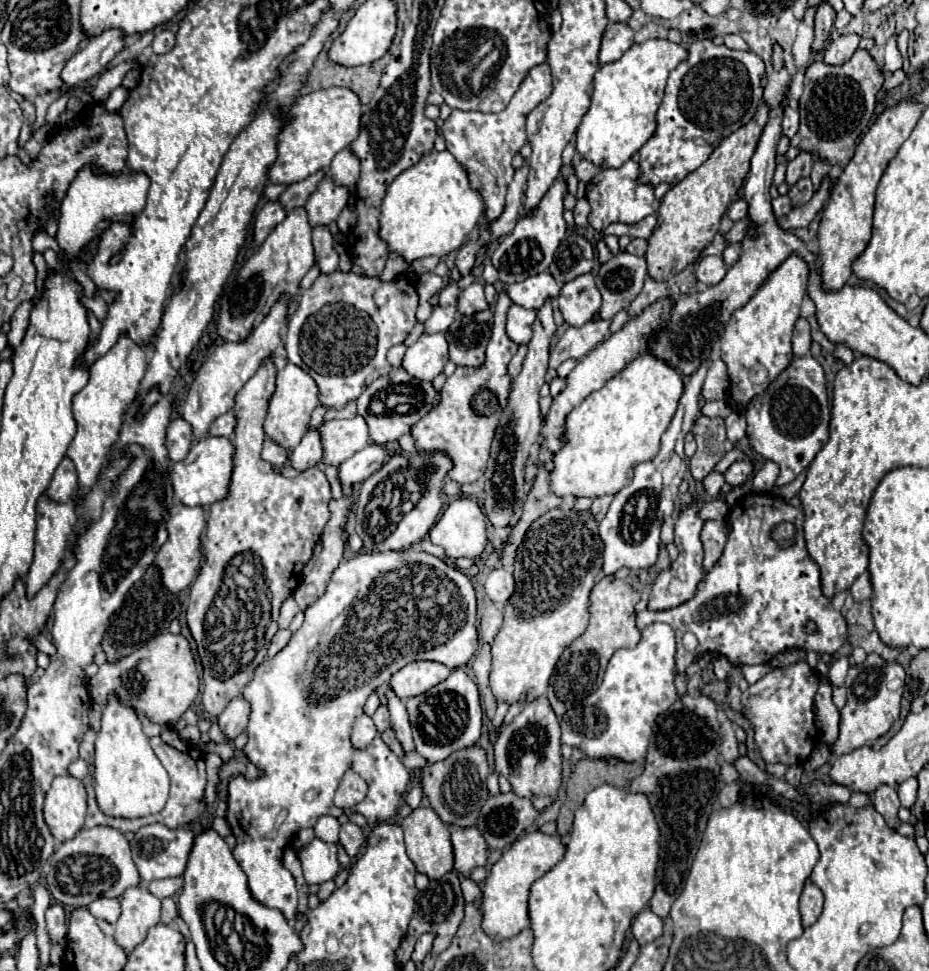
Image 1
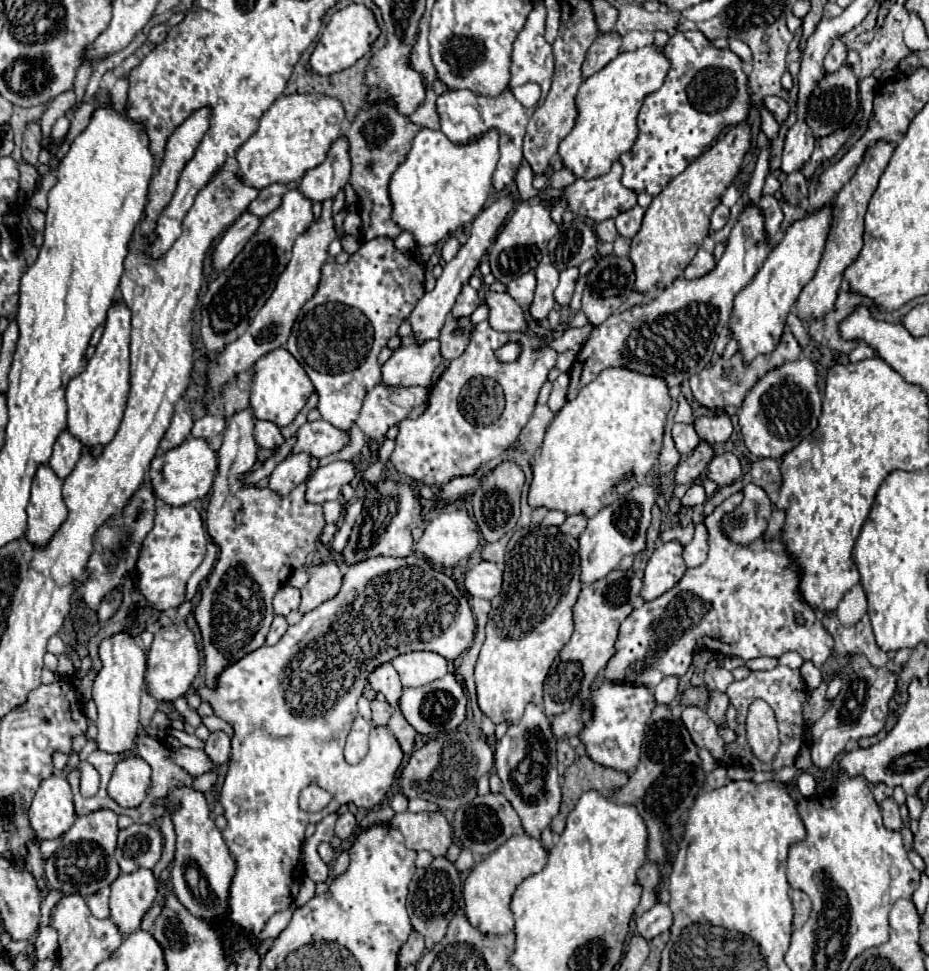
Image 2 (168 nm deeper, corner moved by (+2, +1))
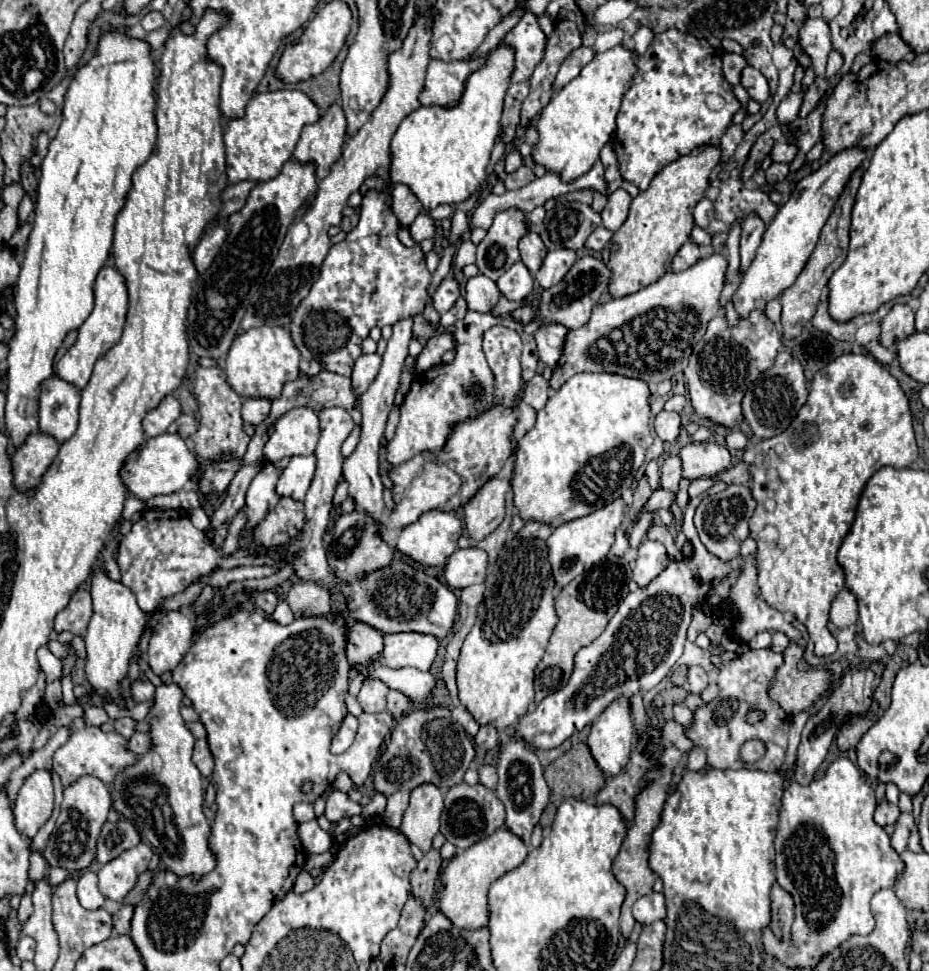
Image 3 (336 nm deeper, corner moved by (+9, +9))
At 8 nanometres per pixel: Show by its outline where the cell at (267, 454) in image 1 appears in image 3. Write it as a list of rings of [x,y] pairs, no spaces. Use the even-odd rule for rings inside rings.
[[[265,397],[245,399],[245,401],[243,401],[243,407],[241,407],[241,415],[243,415],[243,421],[245,421],[245,423],[259,425],[259,423],[267,417],[267,411],[269,411],[269,409],[271,409],[271,401],[265,399]]]

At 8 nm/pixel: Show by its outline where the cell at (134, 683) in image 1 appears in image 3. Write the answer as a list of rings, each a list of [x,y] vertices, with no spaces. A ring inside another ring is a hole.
[[[169,611],[155,627],[149,639],[149,665],[161,675],[173,671],[193,641],[193,625],[189,615],[181,611]]]

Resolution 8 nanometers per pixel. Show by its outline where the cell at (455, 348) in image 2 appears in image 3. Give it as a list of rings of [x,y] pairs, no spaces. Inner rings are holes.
[[[415,315],[415,319],[413,319],[413,335],[417,339],[431,339],[435,333],[437,333],[435,325],[429,325],[423,315]]]

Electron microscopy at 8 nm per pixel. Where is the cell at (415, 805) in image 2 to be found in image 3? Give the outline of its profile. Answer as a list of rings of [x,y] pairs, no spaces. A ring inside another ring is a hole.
[[[397,791],[393,795],[387,797],[387,807],[385,807],[385,815],[383,815],[383,823],[387,827],[399,829],[399,815],[405,813],[409,805],[409,793],[407,791]]]

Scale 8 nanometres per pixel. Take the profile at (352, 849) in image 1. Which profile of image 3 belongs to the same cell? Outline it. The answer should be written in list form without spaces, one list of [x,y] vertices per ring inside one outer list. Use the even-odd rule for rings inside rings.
[[[333,789],[327,797],[327,807],[325,807],[325,817],[333,823],[337,823],[343,817],[351,815],[361,815],[361,805],[353,803],[345,793]]]

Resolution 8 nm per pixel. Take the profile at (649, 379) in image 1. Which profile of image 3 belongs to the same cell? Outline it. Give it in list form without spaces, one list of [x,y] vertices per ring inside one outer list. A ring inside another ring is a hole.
[[[579,373],[557,389],[547,405],[537,411],[533,429],[515,443],[511,489],[519,517],[527,523],[539,521],[549,527],[559,527],[619,499],[631,487],[637,469],[645,461],[645,451],[653,443],[649,433],[649,395],[649,387],[641,379],[611,373]]]

